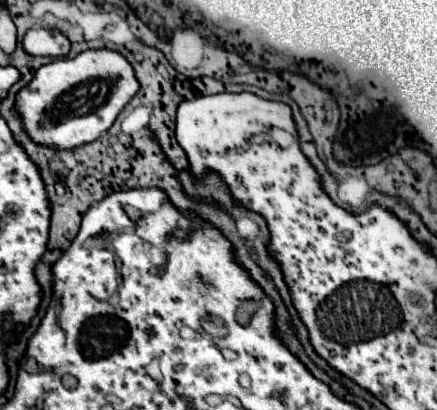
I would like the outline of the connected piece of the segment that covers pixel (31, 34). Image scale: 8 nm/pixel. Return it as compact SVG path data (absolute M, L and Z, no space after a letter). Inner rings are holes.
M33 26L23 38L23 48L31 56L67 56L71 42L59 30L47 30L43 26Z

